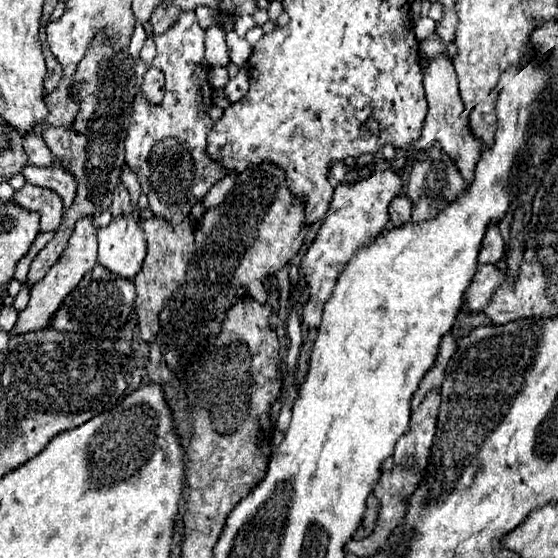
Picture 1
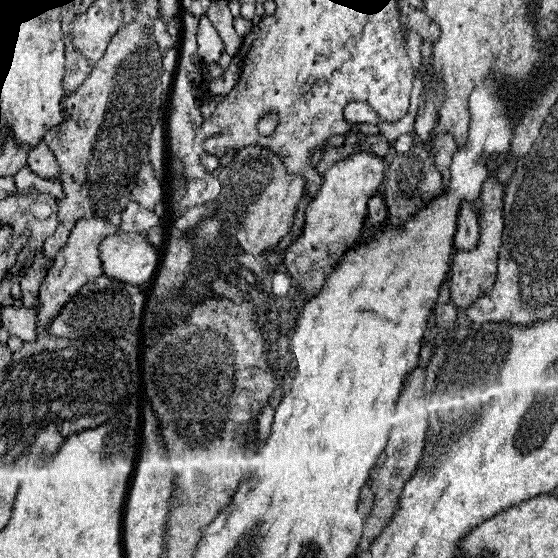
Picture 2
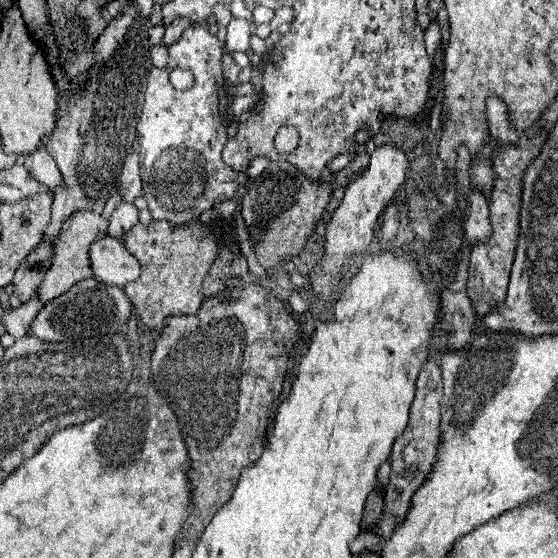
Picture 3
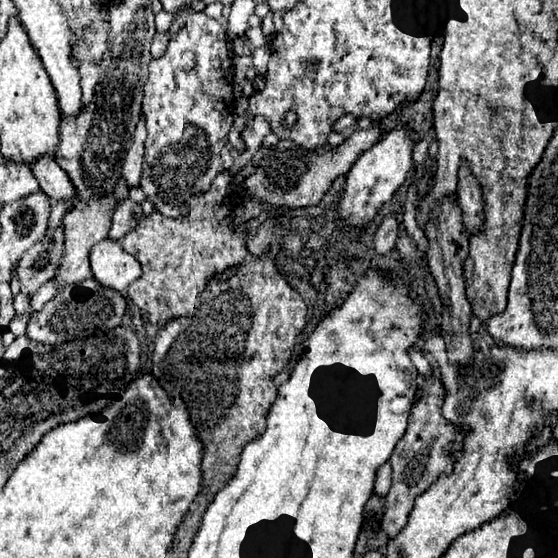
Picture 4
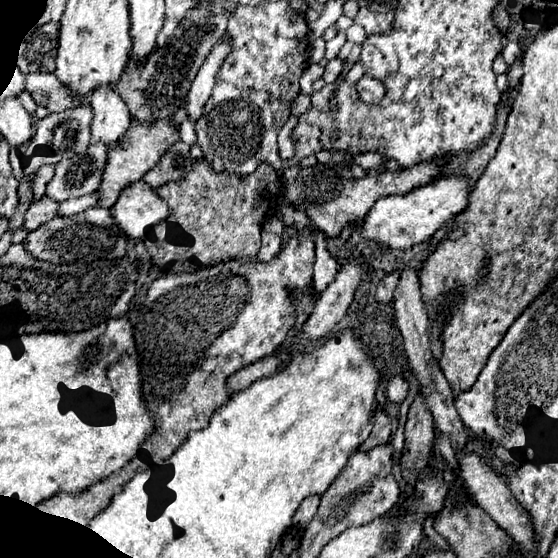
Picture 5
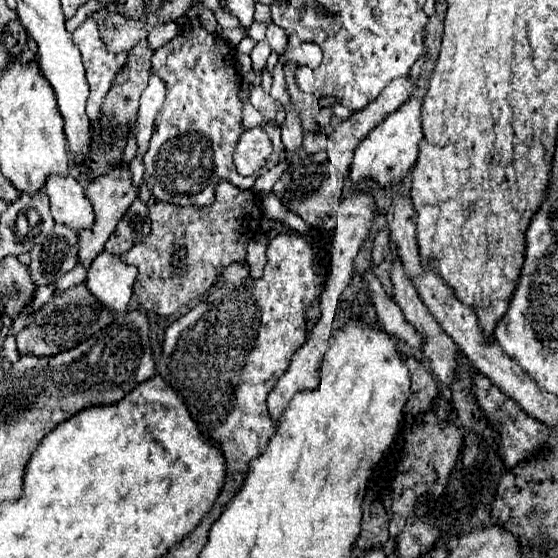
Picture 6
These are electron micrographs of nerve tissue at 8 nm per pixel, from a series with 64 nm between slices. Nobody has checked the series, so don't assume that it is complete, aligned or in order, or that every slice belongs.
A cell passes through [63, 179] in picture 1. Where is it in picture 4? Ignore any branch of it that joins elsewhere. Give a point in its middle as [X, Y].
[6, 183]

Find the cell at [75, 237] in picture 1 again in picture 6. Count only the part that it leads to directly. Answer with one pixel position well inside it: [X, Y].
[111, 195]

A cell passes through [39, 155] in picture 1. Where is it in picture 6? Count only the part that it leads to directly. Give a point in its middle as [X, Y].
[69, 204]

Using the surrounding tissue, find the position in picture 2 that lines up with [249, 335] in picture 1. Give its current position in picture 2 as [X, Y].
[228, 337]

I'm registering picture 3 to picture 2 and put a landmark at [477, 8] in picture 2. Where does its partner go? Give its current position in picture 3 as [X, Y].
[494, 8]

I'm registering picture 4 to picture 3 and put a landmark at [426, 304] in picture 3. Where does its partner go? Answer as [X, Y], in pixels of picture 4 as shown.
[425, 305]

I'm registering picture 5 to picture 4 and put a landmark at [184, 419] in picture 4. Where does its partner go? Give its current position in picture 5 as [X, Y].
[131, 388]

